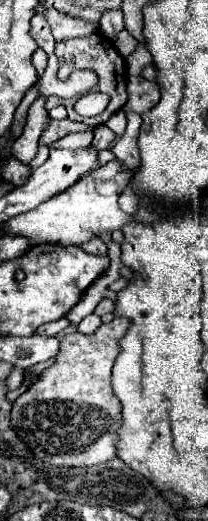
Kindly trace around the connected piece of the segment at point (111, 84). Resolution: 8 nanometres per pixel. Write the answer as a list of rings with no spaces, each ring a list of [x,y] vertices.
[[[98,32],[98,34],[84,36],[84,38],[72,38],[72,40],[58,42],[56,44],[56,56],[58,56],[58,62],[60,62],[60,68],[58,68],[58,78],[60,80],[66,80],[70,76],[70,72],[76,70],[76,68],[92,68],[98,74],[98,84],[92,88],[92,92],[104,92],[104,94],[108,94],[110,96],[110,104],[108,104],[108,108],[100,116],[84,118],[84,116],[80,116],[80,114],[74,112],[76,98],[64,100],[64,98],[58,98],[58,96],[50,96],[50,98],[46,98],[46,110],[62,104],[68,110],[68,118],[72,118],[76,122],[98,126],[98,124],[104,124],[114,112],[118,112],[126,104],[126,76],[128,76],[126,74],[126,64],[124,64],[124,58],[118,54],[118,50],[110,44],[110,40],[104,34]]]

